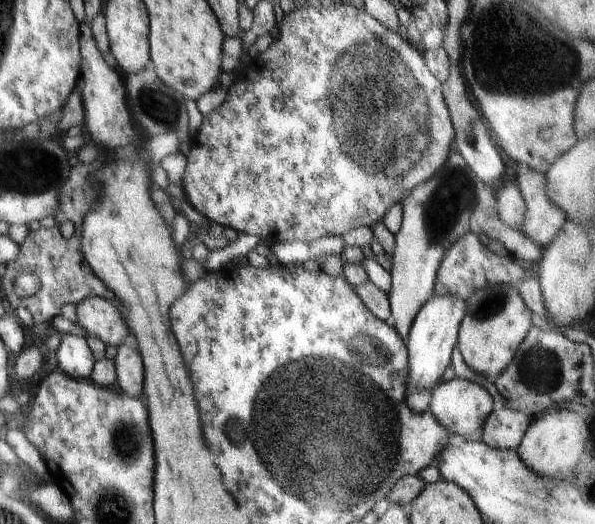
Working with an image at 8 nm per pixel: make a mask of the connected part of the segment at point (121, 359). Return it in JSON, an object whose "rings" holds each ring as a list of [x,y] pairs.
{"rings":[[[121,344],[114,359],[117,384],[131,398],[139,398],[143,392],[143,360],[135,346]]]}

